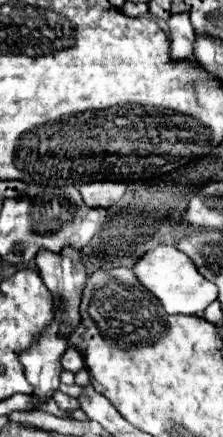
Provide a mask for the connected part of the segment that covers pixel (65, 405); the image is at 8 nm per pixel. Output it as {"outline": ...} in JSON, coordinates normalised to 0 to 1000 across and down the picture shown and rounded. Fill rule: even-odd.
{"outline":[[[251,895],[251,899],[242,899],[242,918],[260,922],[260,931],[278,931],[278,936],[314,936],[314,941],[359,931],[350,913],[332,913],[332,908],[305,908],[305,904],[287,904],[278,895]]]}

